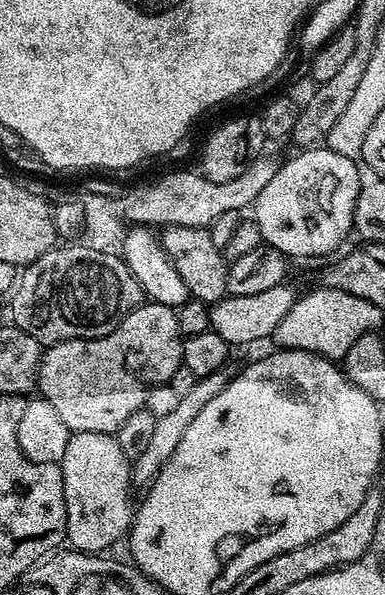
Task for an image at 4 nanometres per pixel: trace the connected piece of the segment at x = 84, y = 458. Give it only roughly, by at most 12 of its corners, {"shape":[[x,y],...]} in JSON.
{"shape":[[72,433],[59,461],[66,543],[107,552],[134,514],[115,434]]}

